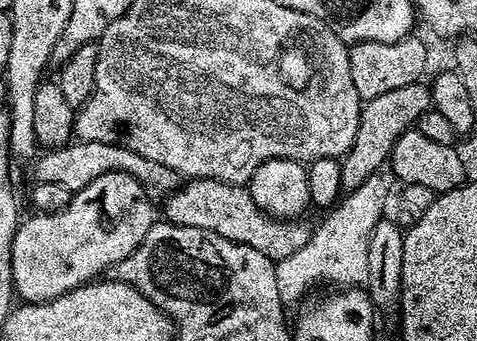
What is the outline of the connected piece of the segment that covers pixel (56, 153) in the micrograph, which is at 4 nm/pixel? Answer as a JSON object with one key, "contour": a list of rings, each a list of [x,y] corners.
{"contour":[[[77,140],[63,144],[59,148],[51,148],[42,151],[32,165],[33,180],[38,184],[43,182],[59,182],[59,186],[67,186],[69,193],[83,190],[95,178],[99,178],[108,172],[126,172],[140,182],[150,197],[168,197],[170,192],[177,191],[179,177],[175,170],[163,166],[159,162],[151,162],[151,158],[145,158],[143,154],[137,154],[135,150],[124,148],[121,144],[108,144],[107,142],[91,142],[90,140]]]}

